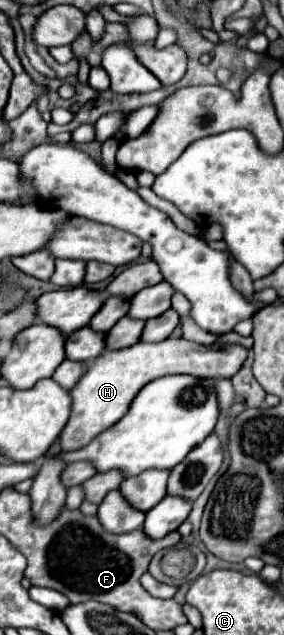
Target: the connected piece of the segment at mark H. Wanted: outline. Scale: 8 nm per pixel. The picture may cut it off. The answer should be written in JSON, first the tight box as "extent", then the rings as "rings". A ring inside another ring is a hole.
{"extent":[60,338,248,452],"rings":[[[166,338],[156,344],[138,342],[120,350],[106,350],[98,358],[90,360],[80,382],[70,390],[72,414],[60,434],[60,446],[64,452],[78,450],[90,444],[106,428],[114,426],[130,408],[136,394],[148,382],[168,374],[192,374],[198,378],[232,378],[246,360],[248,350],[240,344],[204,346],[184,338]]]}

